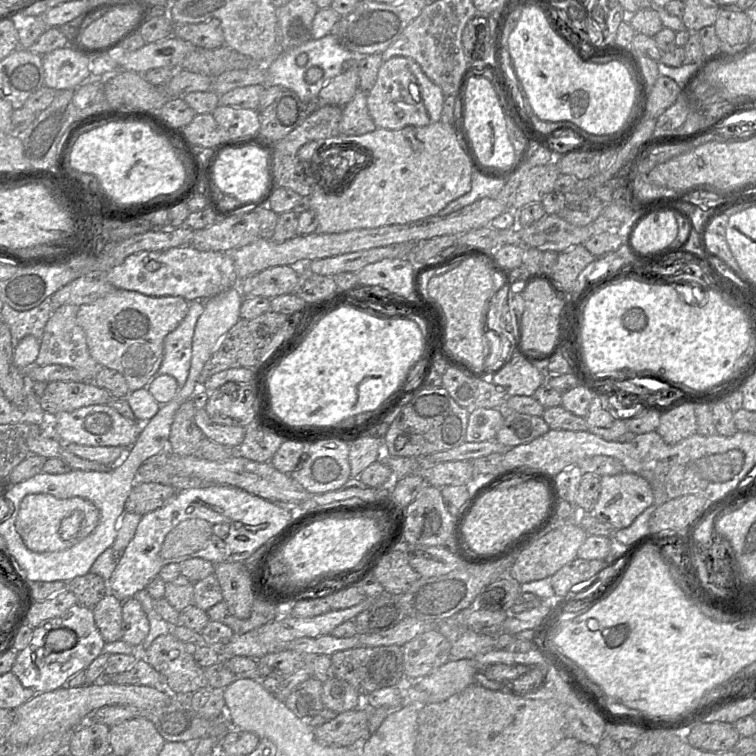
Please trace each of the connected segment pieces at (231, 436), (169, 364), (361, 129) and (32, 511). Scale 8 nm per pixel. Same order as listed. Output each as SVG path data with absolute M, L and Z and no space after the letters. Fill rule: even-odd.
M198 409L194 419L204 437L213 442L236 450L244 440L246 428L216 424L210 419L205 409Z
M189 302L189 311L180 324L163 340L163 360L155 374L173 376L182 388L188 378L192 359L192 339L198 318L204 311L204 305Z
M358 88L353 99L342 107L339 133L358 136L377 129L367 105L367 93Z
M36 493L26 495L21 503L16 518L15 528L21 536L24 544L34 552L55 552L73 547L97 527L100 520L99 510L90 501L80 497L68 499L58 499L50 494ZM74 510L80 510L84 513L82 529L78 534L68 540L64 540L59 535L60 523L63 518L71 514Z

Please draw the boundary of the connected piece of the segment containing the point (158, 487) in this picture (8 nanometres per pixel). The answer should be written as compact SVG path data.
M136 482L125 503L125 512L143 516L166 505L177 492L172 486L152 482Z

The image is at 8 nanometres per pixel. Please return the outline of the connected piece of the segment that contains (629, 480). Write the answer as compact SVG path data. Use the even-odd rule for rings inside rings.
M625 471L601 477L601 492L592 514L614 530L629 527L654 503L653 491L646 479Z

